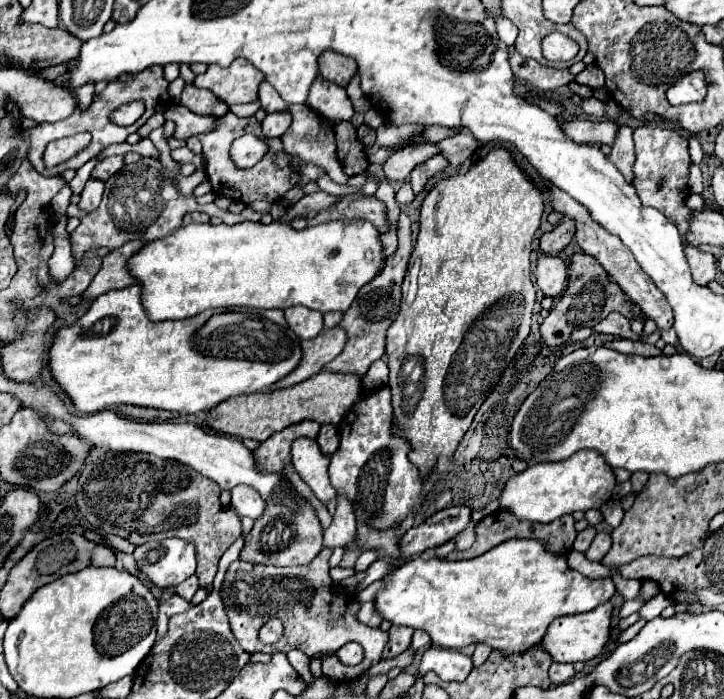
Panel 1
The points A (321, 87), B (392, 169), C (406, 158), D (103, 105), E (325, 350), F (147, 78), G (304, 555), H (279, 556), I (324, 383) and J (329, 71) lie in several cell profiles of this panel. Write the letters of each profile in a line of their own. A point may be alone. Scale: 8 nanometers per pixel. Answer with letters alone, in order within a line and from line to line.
A
B C
D F
E
G H
I
J

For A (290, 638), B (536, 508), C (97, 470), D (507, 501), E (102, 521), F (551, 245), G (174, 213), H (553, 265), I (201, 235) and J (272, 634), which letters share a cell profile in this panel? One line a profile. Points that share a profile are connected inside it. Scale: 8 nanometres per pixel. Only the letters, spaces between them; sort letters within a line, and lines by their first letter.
A
B D
C E
F
G
H
I
J

